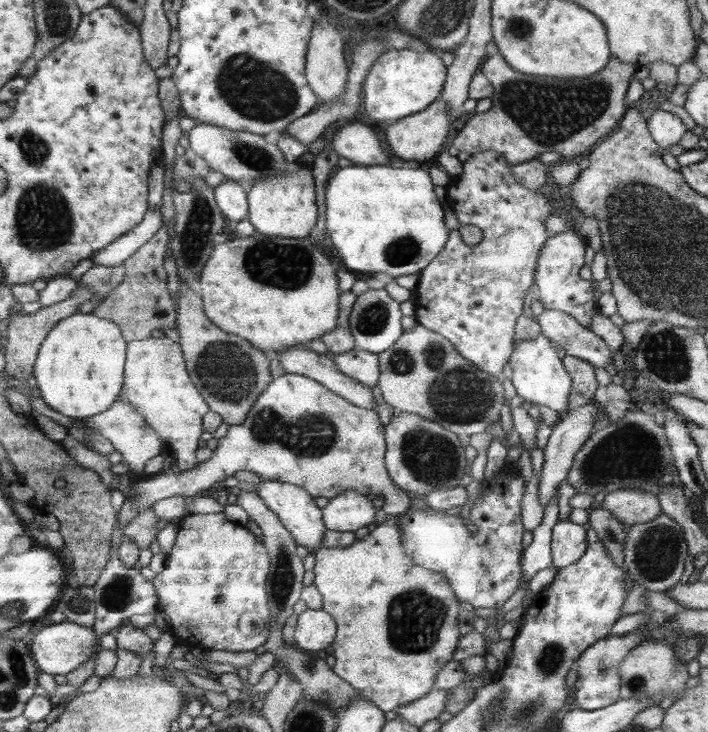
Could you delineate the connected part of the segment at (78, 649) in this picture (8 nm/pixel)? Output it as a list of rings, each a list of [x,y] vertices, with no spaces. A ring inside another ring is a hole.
[[[64,621],[51,626],[40,626],[39,632],[34,636],[29,646],[31,654],[37,664],[38,671],[52,675],[68,675],[72,670],[80,667],[97,654],[100,647],[101,636],[96,635],[93,629],[80,626],[74,622]]]

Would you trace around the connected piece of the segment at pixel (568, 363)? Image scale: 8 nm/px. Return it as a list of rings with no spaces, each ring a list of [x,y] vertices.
[[[565,355],[563,365],[571,376],[573,386],[568,408],[564,410],[564,414],[568,414],[569,410],[594,402],[593,398],[599,384],[594,375],[595,366],[588,364],[588,361],[576,358],[576,356]]]

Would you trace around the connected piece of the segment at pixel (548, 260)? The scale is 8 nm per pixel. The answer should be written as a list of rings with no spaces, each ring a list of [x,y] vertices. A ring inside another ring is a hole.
[[[568,230],[546,239],[541,253],[538,255],[534,284],[538,286],[538,298],[544,308],[561,310],[573,316],[582,326],[590,328],[592,317],[597,313],[597,299],[594,297],[596,284],[582,280],[580,269],[584,266],[584,251],[587,243],[576,232]]]

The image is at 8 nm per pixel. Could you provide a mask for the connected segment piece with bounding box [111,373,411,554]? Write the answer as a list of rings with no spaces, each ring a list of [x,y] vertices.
[[[284,373],[273,379],[266,390],[262,391],[244,422],[230,425],[226,436],[219,438],[218,446],[212,451],[212,456],[208,460],[199,462],[198,466],[192,470],[180,470],[177,473],[166,470],[159,472],[154,478],[132,485],[131,499],[126,499],[121,510],[117,512],[116,530],[111,538],[111,554],[117,551],[117,538],[122,534],[122,526],[129,524],[141,508],[153,506],[155,502],[171,496],[194,497],[202,494],[215,482],[222,483],[228,476],[232,476],[239,470],[254,472],[263,480],[276,480],[301,486],[315,499],[318,496],[331,499],[348,489],[355,490],[364,496],[382,494],[385,502],[383,510],[388,516],[403,514],[411,508],[411,498],[390,478],[385,467],[385,452],[385,425],[374,410],[355,406],[313,378],[301,374]]]

